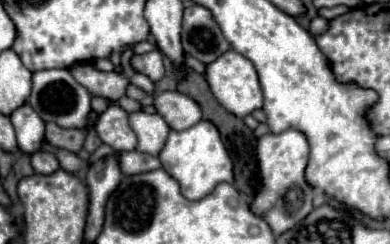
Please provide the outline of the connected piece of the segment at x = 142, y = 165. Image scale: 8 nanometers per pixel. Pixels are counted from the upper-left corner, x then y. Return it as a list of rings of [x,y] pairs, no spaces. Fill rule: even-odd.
[[[138,150],[120,152],[120,166],[124,174],[142,174],[160,168],[160,160],[150,154],[142,154]]]

